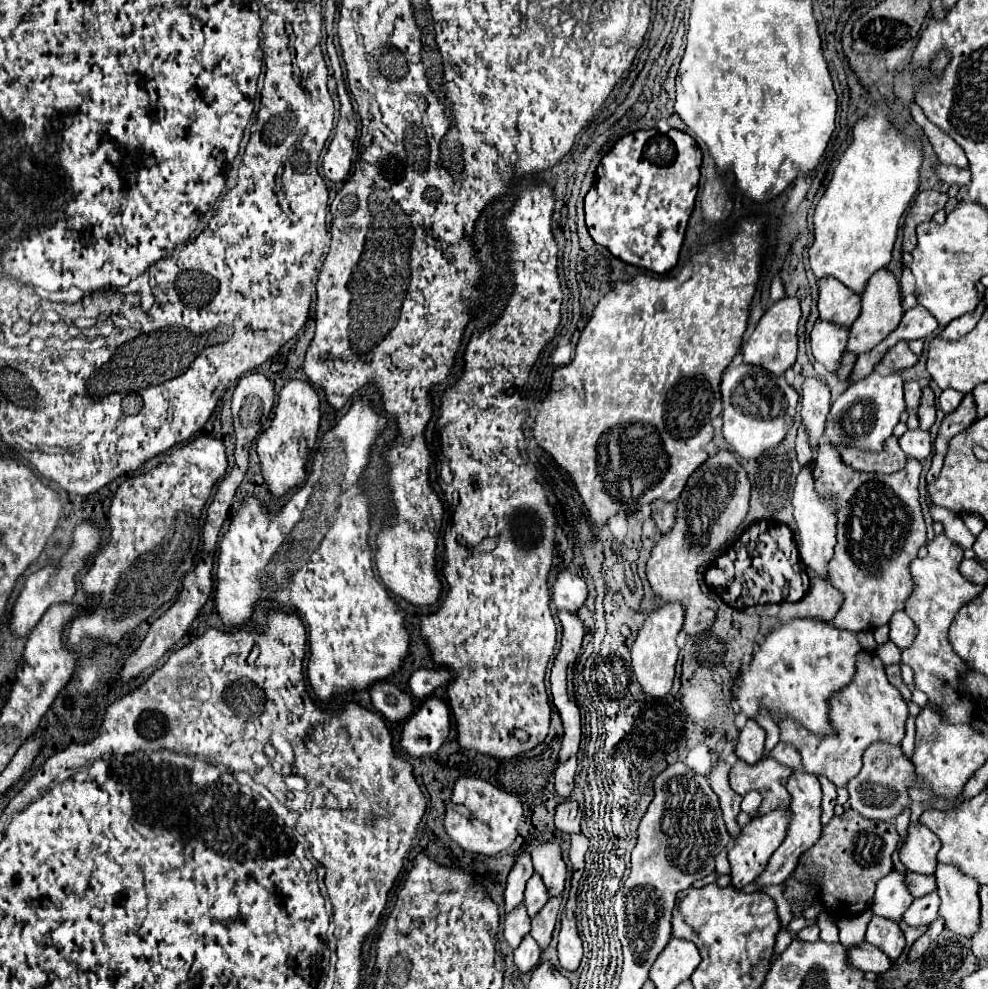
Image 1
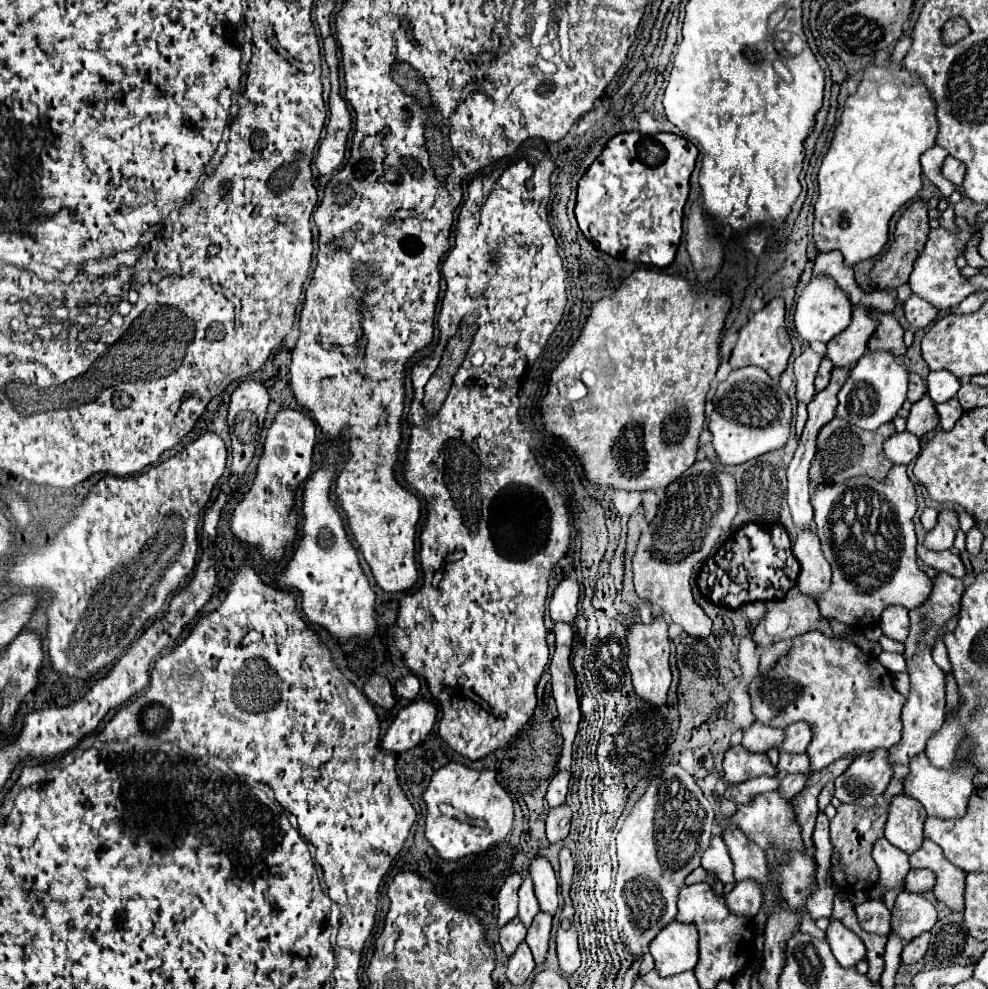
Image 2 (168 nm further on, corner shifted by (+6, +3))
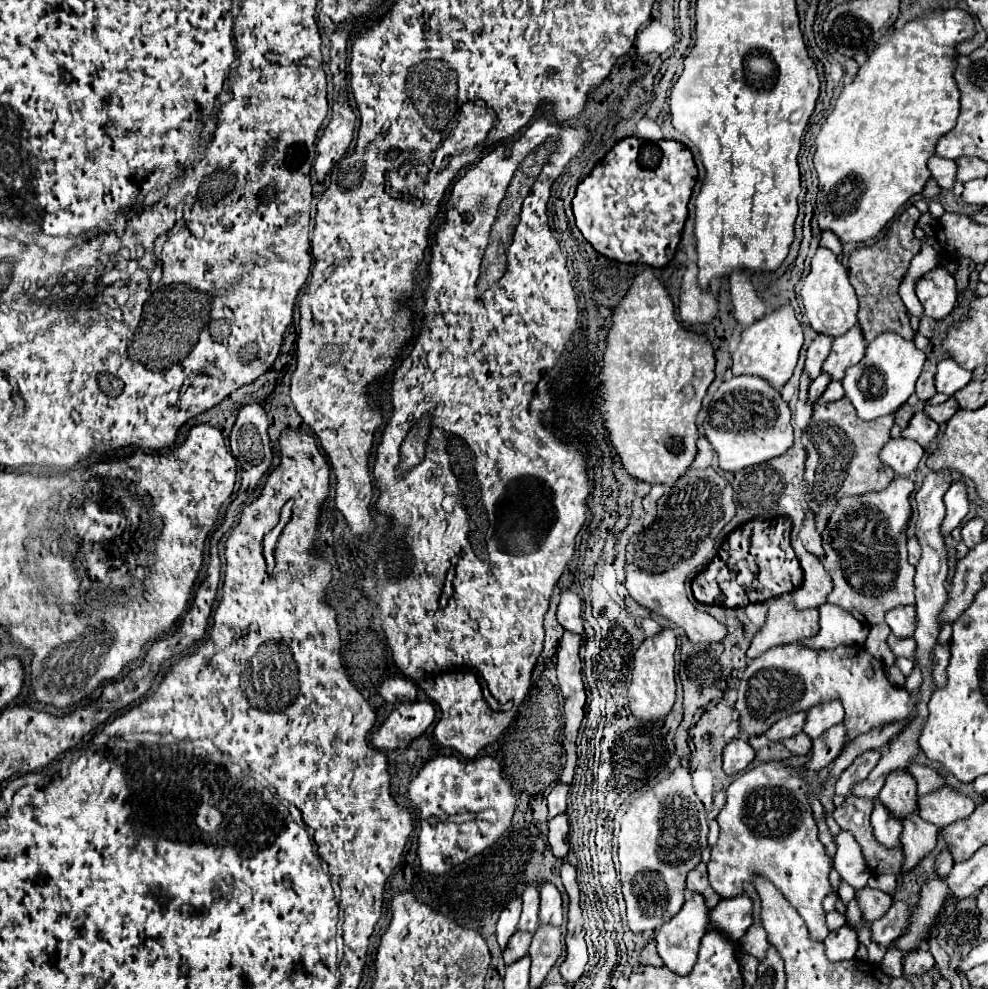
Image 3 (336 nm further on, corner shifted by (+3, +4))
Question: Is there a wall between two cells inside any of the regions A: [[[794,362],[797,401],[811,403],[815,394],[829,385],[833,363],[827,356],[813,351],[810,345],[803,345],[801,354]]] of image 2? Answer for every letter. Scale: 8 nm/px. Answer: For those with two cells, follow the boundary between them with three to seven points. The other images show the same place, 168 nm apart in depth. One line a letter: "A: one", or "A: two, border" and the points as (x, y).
A: two, border (823, 356), (819, 361), (814, 379), (814, 387), (817, 392)

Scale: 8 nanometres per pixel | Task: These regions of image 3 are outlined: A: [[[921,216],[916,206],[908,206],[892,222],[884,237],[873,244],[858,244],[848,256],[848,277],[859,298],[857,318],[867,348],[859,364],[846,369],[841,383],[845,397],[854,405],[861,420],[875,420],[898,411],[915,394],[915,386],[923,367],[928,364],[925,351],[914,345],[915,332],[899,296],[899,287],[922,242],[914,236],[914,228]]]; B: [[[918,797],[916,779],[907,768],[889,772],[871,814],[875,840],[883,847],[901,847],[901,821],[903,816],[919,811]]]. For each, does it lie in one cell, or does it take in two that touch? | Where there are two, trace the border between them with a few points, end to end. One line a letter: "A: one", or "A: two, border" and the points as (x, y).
A: two, border (913, 339), (906, 339), (890, 329), (885, 329), (867, 343)
B: two, border (877, 797), (888, 810), (900, 821)

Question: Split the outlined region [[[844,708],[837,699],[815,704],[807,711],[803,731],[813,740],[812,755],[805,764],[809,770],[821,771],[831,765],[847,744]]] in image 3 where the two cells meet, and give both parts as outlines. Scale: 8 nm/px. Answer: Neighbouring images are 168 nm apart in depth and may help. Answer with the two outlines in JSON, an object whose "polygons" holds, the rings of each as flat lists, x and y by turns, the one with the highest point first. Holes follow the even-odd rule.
{"polygons":[[[837,699,829,700,829,703,815,704,807,711,803,731,810,736,811,740,817,739,835,724,843,723,844,715,844,708]],[[843,723,835,724,813,740,812,755,805,767,816,772,828,767,842,753,847,741,846,726]]]}

